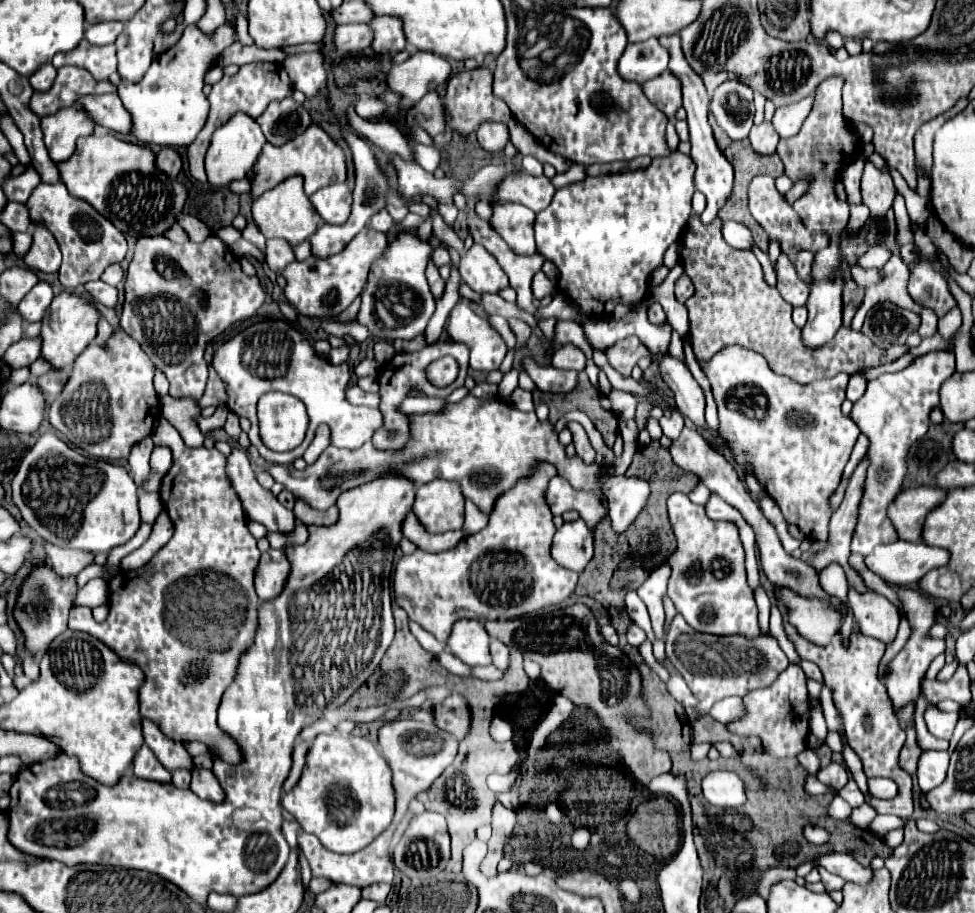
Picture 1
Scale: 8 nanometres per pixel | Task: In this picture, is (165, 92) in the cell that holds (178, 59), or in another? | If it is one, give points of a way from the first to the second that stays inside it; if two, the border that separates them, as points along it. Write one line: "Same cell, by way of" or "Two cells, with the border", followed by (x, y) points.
Same cell, by way of (170, 76)

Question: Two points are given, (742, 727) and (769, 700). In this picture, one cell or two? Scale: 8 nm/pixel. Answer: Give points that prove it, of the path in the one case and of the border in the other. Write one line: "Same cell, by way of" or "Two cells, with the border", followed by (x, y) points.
Same cell, by way of (760, 717)

